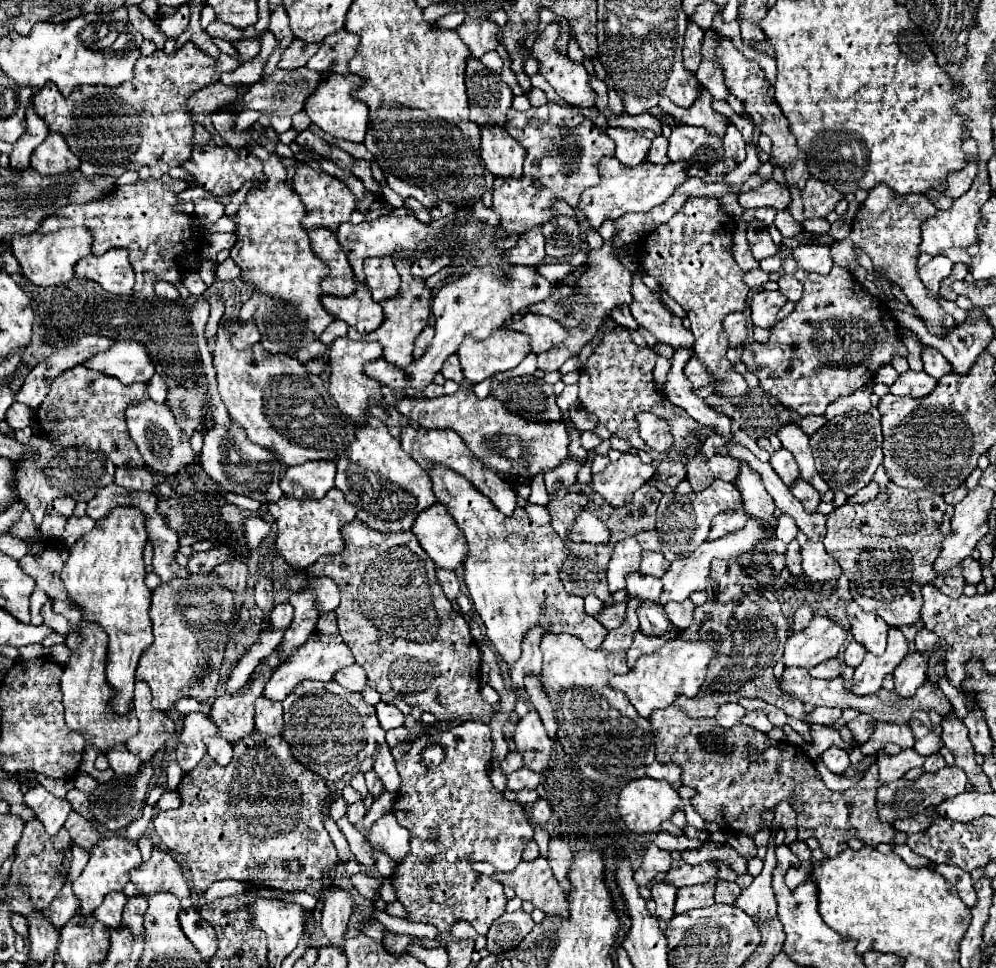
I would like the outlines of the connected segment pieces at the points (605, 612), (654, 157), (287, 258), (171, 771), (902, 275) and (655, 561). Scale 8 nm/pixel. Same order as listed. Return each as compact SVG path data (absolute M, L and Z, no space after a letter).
M618 603L618 605L612 605L612 607L602 609L602 613L596 615L596 621L598 621L604 629L610 631L610 629L622 625L624 613L626 613L626 605L624 605L624 603Z
M658 135L658 137L652 141L652 147L650 147L650 153L648 153L646 161L666 165L666 163L670 161L670 159L666 157L666 151L668 151L668 139L666 139L664 135Z
M260 151L260 159L264 163L266 183L264 187L254 187L248 191L246 201L234 217L238 239L230 249L230 257L242 269L242 277L256 289L296 303L298 311L308 317L308 329L320 337L320 333L334 321L320 303L320 281L330 273L330 269L314 255L310 247L308 233L300 223L306 211L300 197L286 185L288 175L280 155Z
M175 760L168 762L166 767L167 773L167 786L171 789L175 789L180 783L181 778L185 772L180 768L178 763Z
M876 185L874 189L868 191L866 201L860 205L860 209L852 221L850 235L844 241L836 241L830 249L832 249L834 263L842 265L850 271L858 265L858 261L854 257L854 249L858 249L858 245L860 245L862 251L866 251L866 253L870 253L870 257L874 257L872 263L876 267L884 269L886 275L902 287L910 305L926 321L926 327L930 329L930 333L944 335L944 333L952 331L954 317L942 311L938 297L930 295L918 277L918 255L920 255L918 241L922 241L920 227L922 227L922 221L926 221L926 217L932 217L934 213L936 213L936 207L926 197L896 195L888 185Z
M644 551L644 553L642 553L640 573L654 575L654 577L662 577L668 567L670 567L670 563L664 559L662 553L652 553L652 551Z

